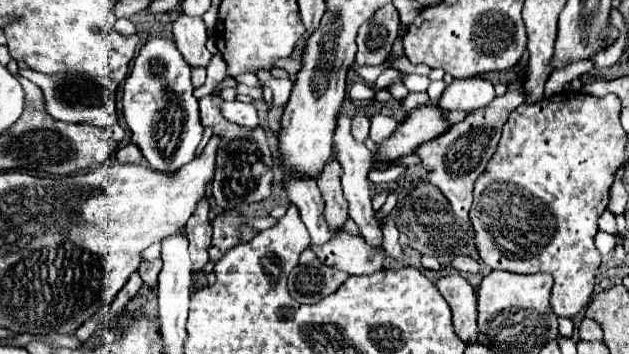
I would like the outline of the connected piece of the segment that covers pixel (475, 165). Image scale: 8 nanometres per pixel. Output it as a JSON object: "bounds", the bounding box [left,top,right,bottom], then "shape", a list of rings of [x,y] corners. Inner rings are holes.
{"bounds":[416,52,528,222],"shape":[[[524,52],[524,58],[520,58],[520,62],[518,62],[516,82],[508,84],[508,92],[502,98],[494,98],[484,110],[476,110],[476,112],[468,114],[462,122],[454,124],[446,134],[442,134],[440,138],[436,138],[432,142],[422,144],[416,150],[416,154],[422,158],[424,168],[428,172],[428,182],[434,184],[436,188],[440,188],[440,192],[450,200],[456,216],[466,222],[468,222],[468,210],[472,206],[472,186],[474,186],[476,178],[484,172],[486,162],[496,152],[496,146],[498,146],[498,140],[502,134],[502,126],[508,120],[510,112],[516,110],[524,102],[522,82],[524,82],[524,74],[526,74],[526,64],[528,64],[528,52]]]}

